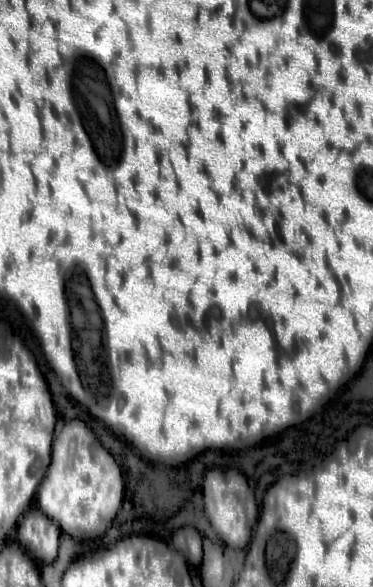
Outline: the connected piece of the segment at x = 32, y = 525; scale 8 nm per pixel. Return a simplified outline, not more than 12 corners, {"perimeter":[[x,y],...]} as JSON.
{"perimeter":[[36,504],[18,540],[36,562],[56,558],[60,528]]}

